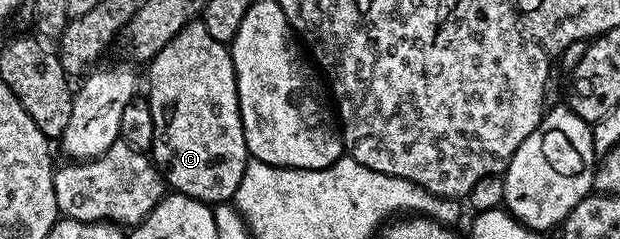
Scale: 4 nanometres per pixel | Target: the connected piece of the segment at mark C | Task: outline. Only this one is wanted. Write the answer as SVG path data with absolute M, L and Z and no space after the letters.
M194 21L187 24L179 33L175 33L175 37L171 37L171 41L167 41L167 45L163 45L163 49L159 49L159 53L148 64L148 67L149 93L147 93L147 100L151 109L151 118L154 122L154 141L151 148L151 158L157 170L161 172L164 182L176 194L186 195L192 199L199 200L201 203L216 205L230 202L237 194L239 181L243 181L245 167L249 164L251 158L249 146L245 140L243 121L241 120L241 106L237 96L237 74L233 68L233 56L230 48L224 43L215 41L215 37L211 37L211 33L207 33L204 22Z

